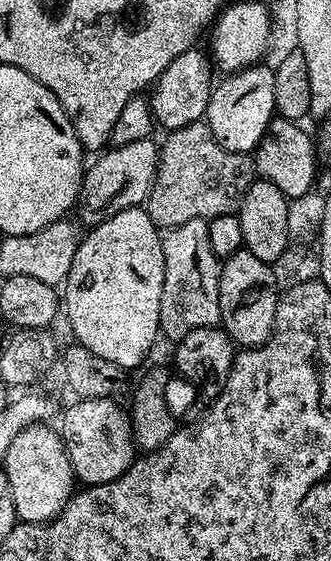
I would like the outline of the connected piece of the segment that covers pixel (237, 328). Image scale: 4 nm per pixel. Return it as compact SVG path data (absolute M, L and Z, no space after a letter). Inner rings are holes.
M240 251L221 261L218 273L218 301L221 327L239 349L258 348L274 332L276 306L280 295L275 269L265 264L256 254Z

